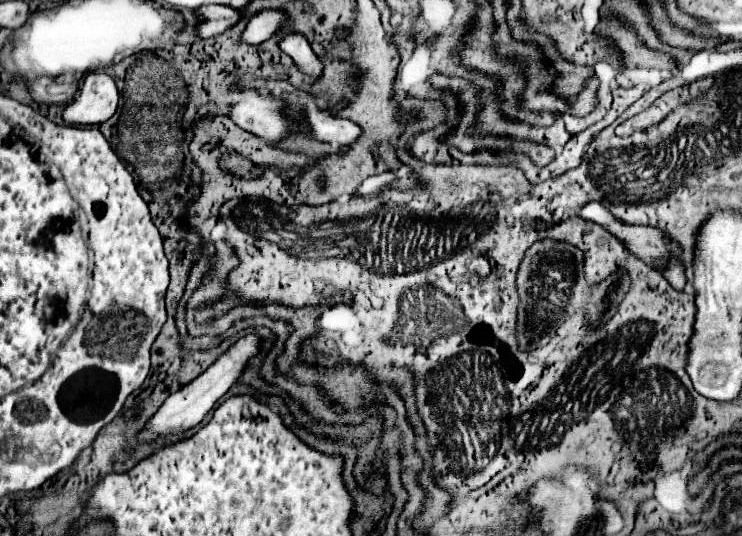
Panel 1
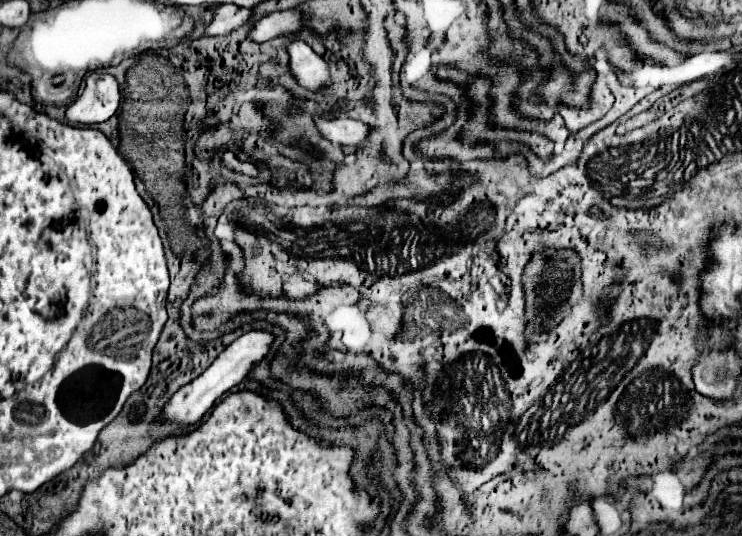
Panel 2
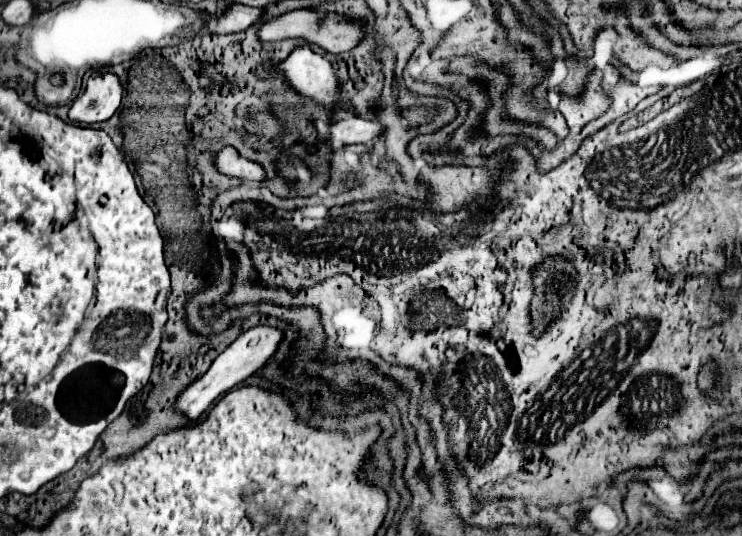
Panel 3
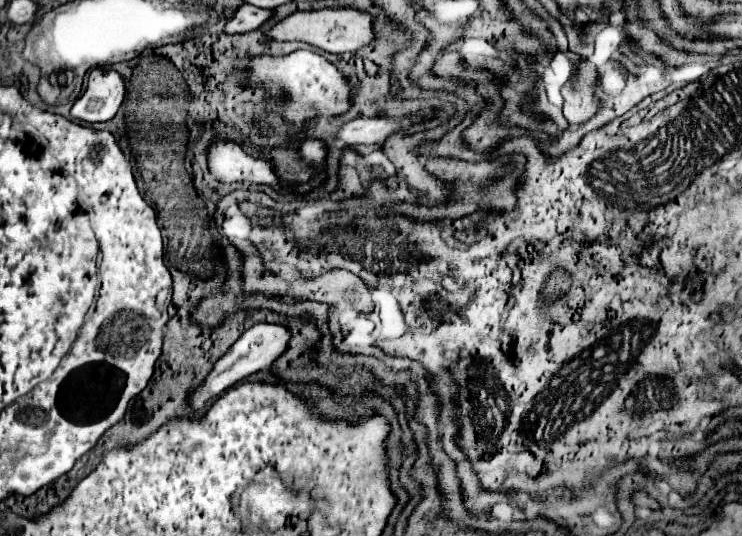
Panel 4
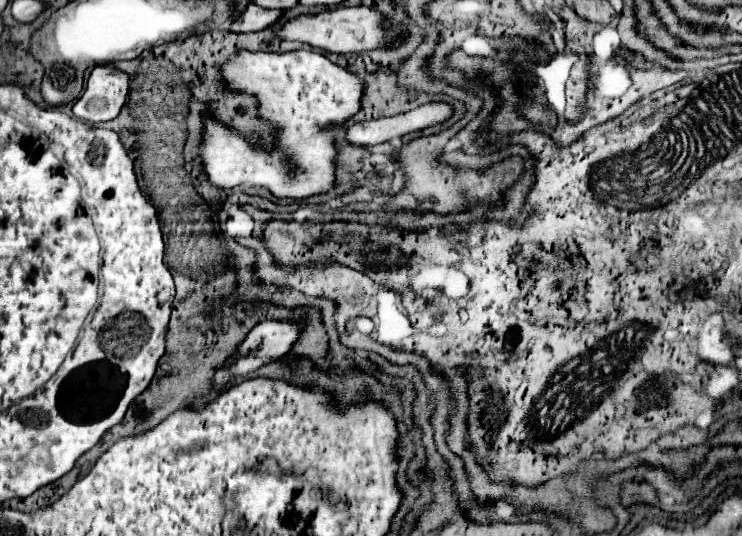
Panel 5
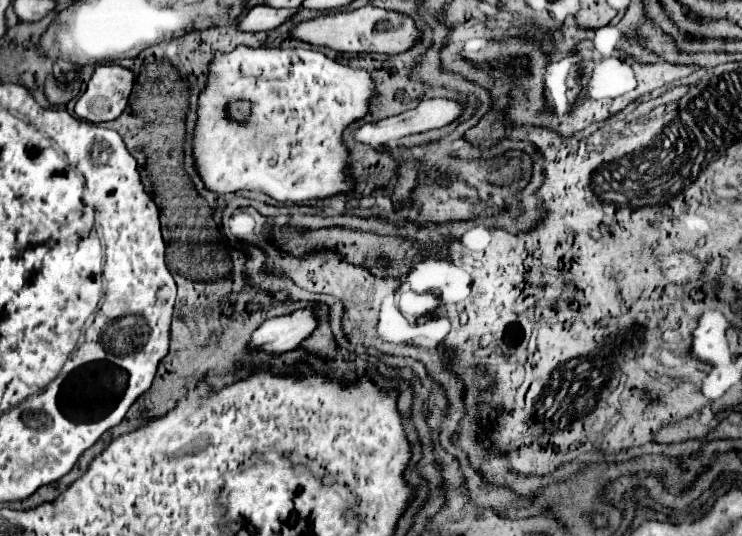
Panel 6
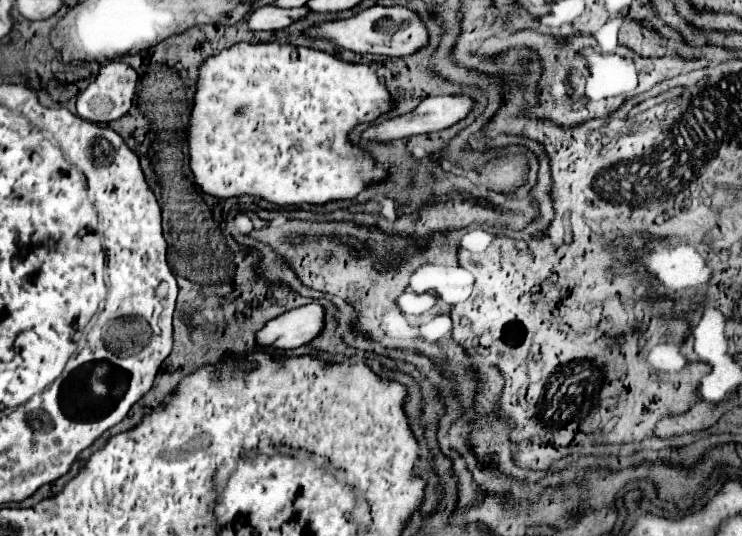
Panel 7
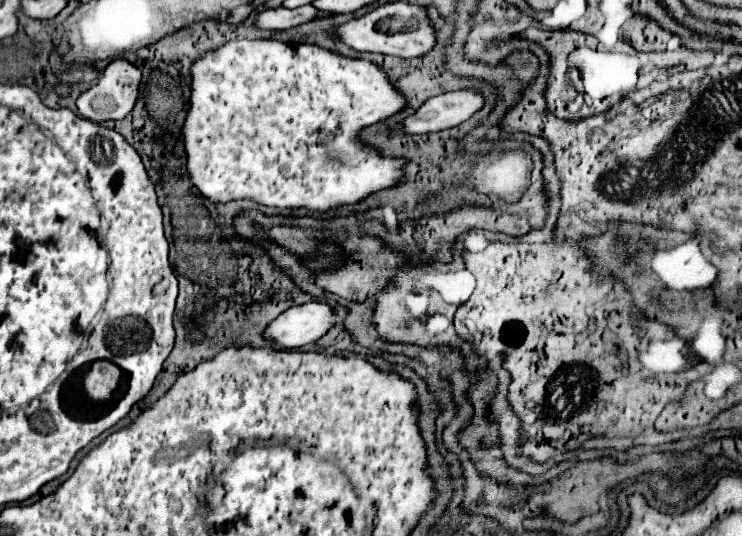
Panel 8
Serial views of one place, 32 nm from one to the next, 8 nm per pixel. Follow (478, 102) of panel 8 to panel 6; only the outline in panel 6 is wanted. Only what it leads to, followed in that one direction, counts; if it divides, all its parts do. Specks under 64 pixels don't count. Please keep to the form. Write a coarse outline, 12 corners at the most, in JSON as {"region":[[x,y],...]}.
{"region":[[432,98],[414,110],[354,128],[356,142],[380,146],[450,124],[460,106]]}

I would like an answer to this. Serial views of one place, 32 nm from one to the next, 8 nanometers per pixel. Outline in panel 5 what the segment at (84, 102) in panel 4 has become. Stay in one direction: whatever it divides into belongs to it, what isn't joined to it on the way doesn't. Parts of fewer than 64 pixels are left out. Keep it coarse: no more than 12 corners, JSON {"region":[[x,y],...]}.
{"region":[[96,66],[72,114],[106,122],[126,102],[128,76]]}

